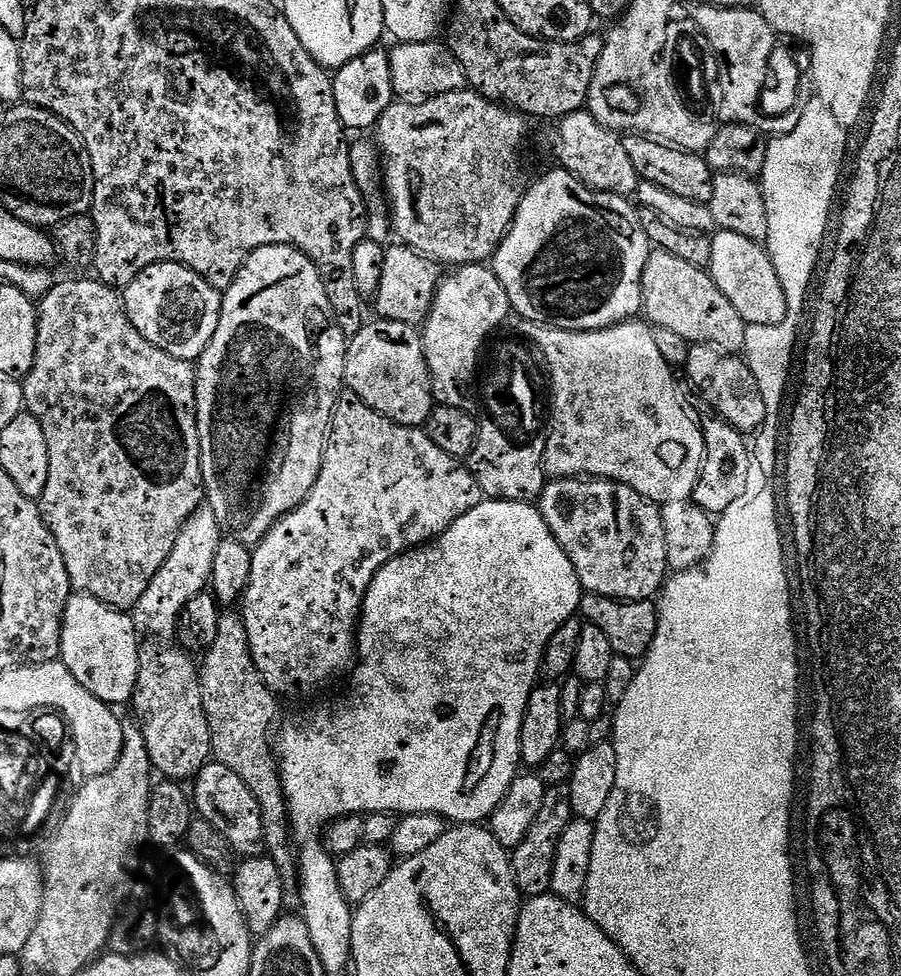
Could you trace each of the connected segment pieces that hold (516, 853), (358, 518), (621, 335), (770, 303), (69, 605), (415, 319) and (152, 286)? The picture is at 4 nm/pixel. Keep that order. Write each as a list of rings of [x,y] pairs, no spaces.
[[[560,782],[553,786],[545,787],[542,806],[539,807],[537,817],[530,823],[530,828],[522,842],[511,849],[512,873],[521,897],[547,896],[552,890],[552,871],[554,858],[558,850],[558,842],[573,820],[572,807],[570,806],[570,790],[567,783]]]
[[[341,399],[336,405],[332,426],[328,433],[328,443],[324,449],[322,470],[318,474],[318,482],[314,482],[314,490],[310,490],[310,494],[293,512],[282,517],[262,537],[260,543],[255,545],[252,552],[248,589],[244,591],[242,597],[242,605],[244,604],[242,615],[252,657],[258,666],[258,674],[262,674],[266,686],[281,697],[283,697],[282,695],[308,696],[311,692],[318,691],[327,680],[334,679],[344,667],[347,669],[357,659],[356,630],[360,623],[360,611],[364,605],[366,590],[378,574],[378,570],[383,564],[393,560],[395,556],[407,552],[409,548],[419,548],[421,544],[435,540],[454,522],[458,522],[458,518],[462,518],[462,514],[474,510],[474,506],[478,506],[486,499],[469,465],[461,462],[457,457],[446,454],[446,450],[438,450],[438,446],[434,446],[434,442],[430,442],[427,431],[423,427],[407,428],[404,425],[398,425],[390,418],[375,412],[360,399],[349,399]]]
[[[519,318],[511,321],[513,330],[525,336],[520,338],[529,345],[540,347],[539,355],[542,360],[544,355],[548,363],[552,425],[546,428],[548,441],[544,452],[544,470],[552,478],[613,480],[615,484],[625,484],[638,490],[642,498],[661,506],[691,501],[704,465],[704,430],[684,409],[680,392],[676,389],[677,373],[662,358],[654,342],[653,329],[647,323],[640,322],[639,319],[629,318],[623,324],[593,332],[571,332]]]
[[[717,231],[711,237],[713,256],[708,268],[718,290],[734,306],[745,325],[774,326],[782,322],[787,314],[786,295],[778,280],[774,262],[768,257],[763,243],[742,238],[742,234]]]
[[[76,592],[66,602],[60,660],[94,698],[113,706],[131,701],[138,682],[141,643],[136,624],[127,611],[112,608],[86,592]]]
[[[399,242],[387,249],[382,267],[381,282],[378,283],[374,303],[376,316],[394,322],[423,325],[434,302],[436,288],[442,279],[441,265],[420,252]]]
[[[164,260],[161,264],[146,266],[146,270],[122,290],[122,303],[134,330],[138,330],[150,346],[158,346],[158,350],[166,350],[166,354],[179,360],[196,362],[206,346],[210,346],[214,330],[218,330],[222,292],[186,265]]]

